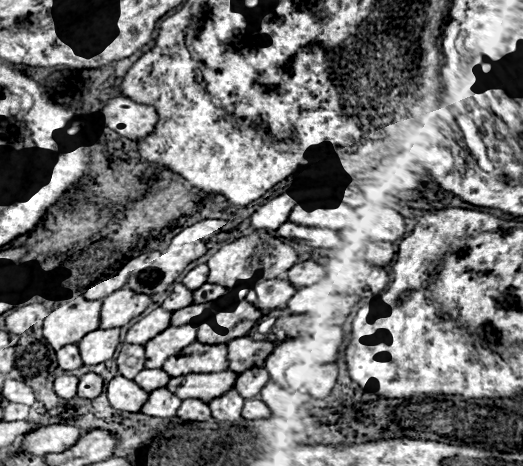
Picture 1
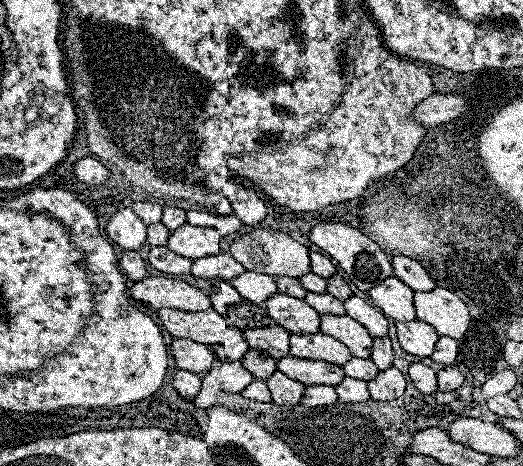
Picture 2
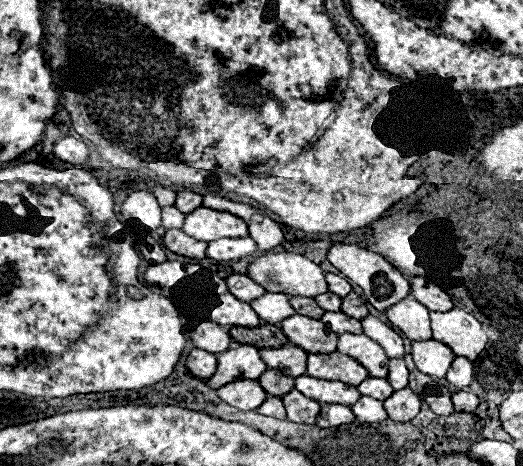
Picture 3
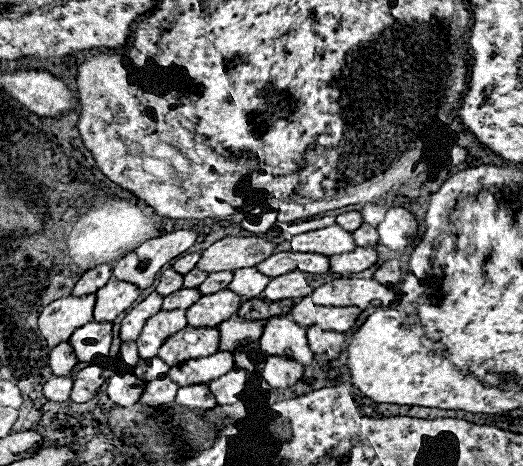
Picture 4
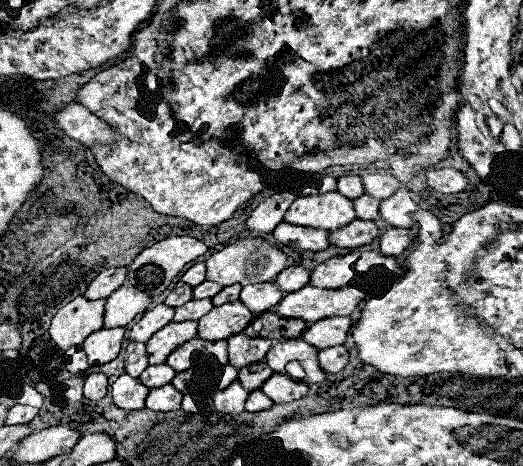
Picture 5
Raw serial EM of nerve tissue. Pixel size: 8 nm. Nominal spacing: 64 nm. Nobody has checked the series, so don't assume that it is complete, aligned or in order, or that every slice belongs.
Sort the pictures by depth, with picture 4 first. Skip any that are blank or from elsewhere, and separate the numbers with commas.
4, 3, 2, 5, 1

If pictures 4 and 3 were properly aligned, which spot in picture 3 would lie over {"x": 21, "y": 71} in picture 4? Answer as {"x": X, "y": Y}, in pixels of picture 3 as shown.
{"x": 482, "y": 101}

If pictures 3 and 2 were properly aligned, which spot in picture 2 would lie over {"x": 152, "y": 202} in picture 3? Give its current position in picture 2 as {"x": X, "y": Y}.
{"x": 140, "y": 221}

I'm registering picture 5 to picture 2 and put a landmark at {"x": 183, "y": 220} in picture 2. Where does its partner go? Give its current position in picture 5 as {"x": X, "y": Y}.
{"x": 337, "y": 191}

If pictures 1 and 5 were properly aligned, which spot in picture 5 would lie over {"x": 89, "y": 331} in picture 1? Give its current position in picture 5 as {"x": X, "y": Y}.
{"x": 97, "y": 328}

